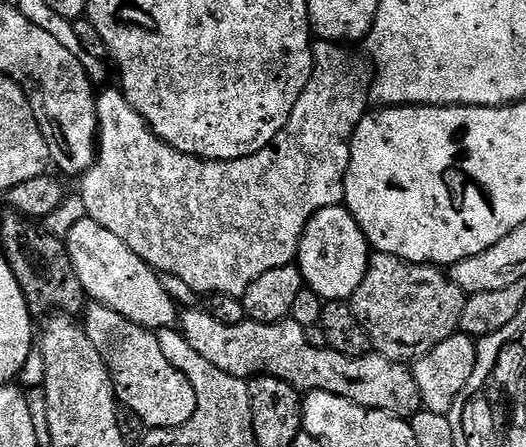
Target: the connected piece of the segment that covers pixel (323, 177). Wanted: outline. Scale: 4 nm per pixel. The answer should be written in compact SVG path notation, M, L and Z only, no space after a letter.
M321 39L315 40L313 47L314 73L310 77L308 87L304 87L300 99L296 99L296 107L292 107L292 115L288 119L288 123L284 123L280 135L276 135L276 139L268 147L264 147L247 157L232 159L231 161L205 161L202 157L193 157L187 153L176 151L150 130L149 123L130 106L121 88L103 88L96 97L98 101L98 143L94 165L80 177L80 181L82 181L82 205L86 208L83 209L85 216L91 217L96 223L100 223L100 227L105 227L107 231L112 231L112 235L124 239L124 243L128 243L128 247L132 251L136 251L136 255L140 255L140 259L144 259L144 263L148 263L159 274L183 281L188 288L195 289L199 295L223 293L242 298L248 291L250 284L256 279L260 279L260 275L264 275L264 271L282 269L285 265L291 264L297 258L298 243L302 238L303 230L306 229L306 224L324 207L343 204L346 195L346 172L350 162L350 140L360 123L360 119L366 116L368 106L371 104L372 69L367 58L361 52L359 52L360 54L353 53L350 50L353 48L347 47L345 44Z

